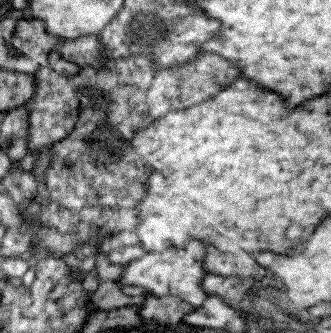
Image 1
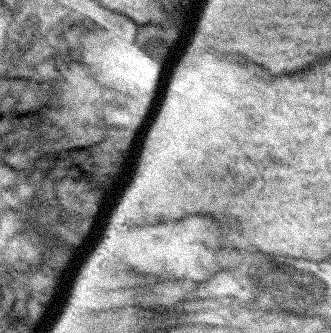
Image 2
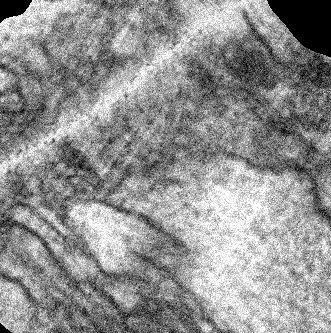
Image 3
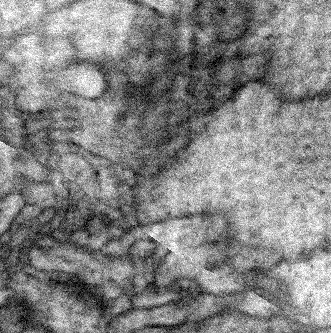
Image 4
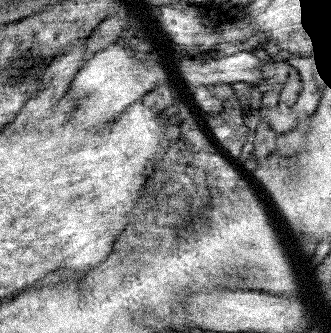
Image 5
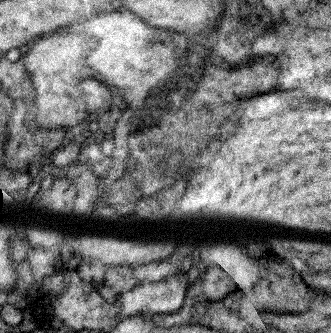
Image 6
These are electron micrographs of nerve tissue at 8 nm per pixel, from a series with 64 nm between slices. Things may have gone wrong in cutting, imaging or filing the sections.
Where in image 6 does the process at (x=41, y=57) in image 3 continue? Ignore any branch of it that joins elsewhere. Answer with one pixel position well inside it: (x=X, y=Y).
(x=7, y=181)

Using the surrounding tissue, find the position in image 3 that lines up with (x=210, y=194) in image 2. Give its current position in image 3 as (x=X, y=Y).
(x=169, y=212)

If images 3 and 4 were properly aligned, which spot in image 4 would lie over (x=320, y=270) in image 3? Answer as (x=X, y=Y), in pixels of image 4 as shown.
(x=317, y=142)

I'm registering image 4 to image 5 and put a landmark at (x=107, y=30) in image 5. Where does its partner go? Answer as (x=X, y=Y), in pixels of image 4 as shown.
(x=213, y=304)

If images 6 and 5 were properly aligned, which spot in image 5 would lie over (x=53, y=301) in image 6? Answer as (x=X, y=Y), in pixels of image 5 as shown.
(x=202, y=29)

